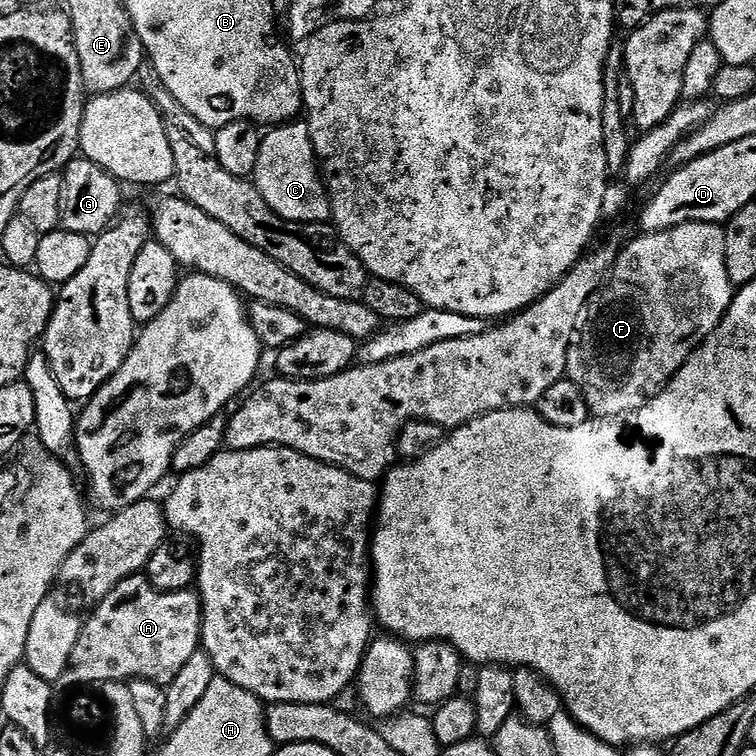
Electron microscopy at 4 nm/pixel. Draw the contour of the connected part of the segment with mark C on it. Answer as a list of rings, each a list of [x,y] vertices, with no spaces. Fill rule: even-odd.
[[[307,123],[278,124],[263,133],[254,183],[264,201],[282,218],[307,224],[318,224],[332,219],[332,203],[328,200],[328,190],[318,167]]]

